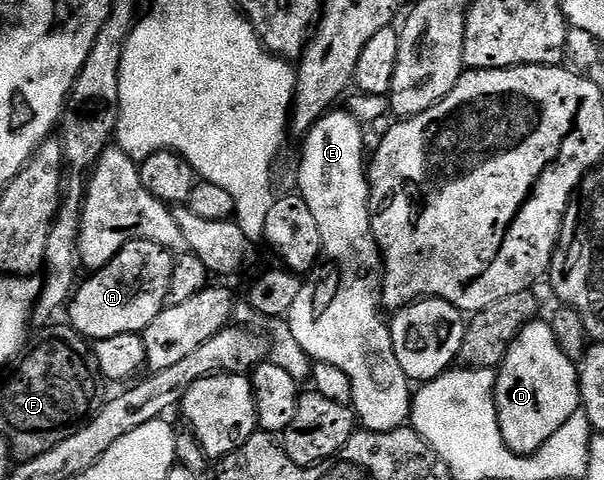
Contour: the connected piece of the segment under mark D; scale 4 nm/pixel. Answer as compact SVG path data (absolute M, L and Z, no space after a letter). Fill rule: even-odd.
M543 319L531 321L523 326L517 339L509 347L495 378L495 412L499 415L499 430L508 450L516 455L538 454L545 442L558 429L565 427L565 423L572 420L580 409L579 370L576 362L571 362L570 355L563 353L554 331L543 322Z

